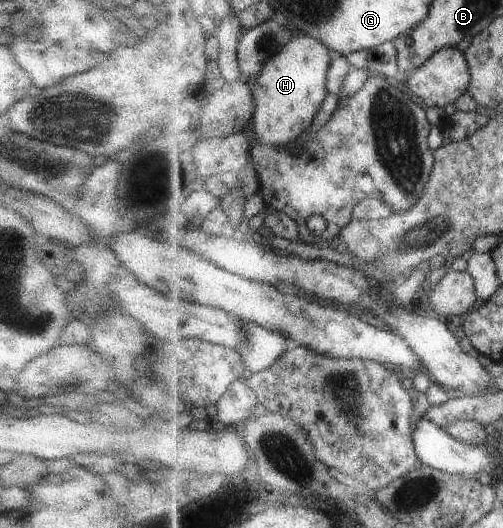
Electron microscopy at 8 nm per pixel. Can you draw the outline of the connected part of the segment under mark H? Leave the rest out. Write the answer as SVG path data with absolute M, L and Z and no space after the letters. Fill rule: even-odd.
M303 33L294 36L257 75L254 84L256 113L251 133L267 147L285 147L309 130L328 97L327 73L332 65L329 47Z

